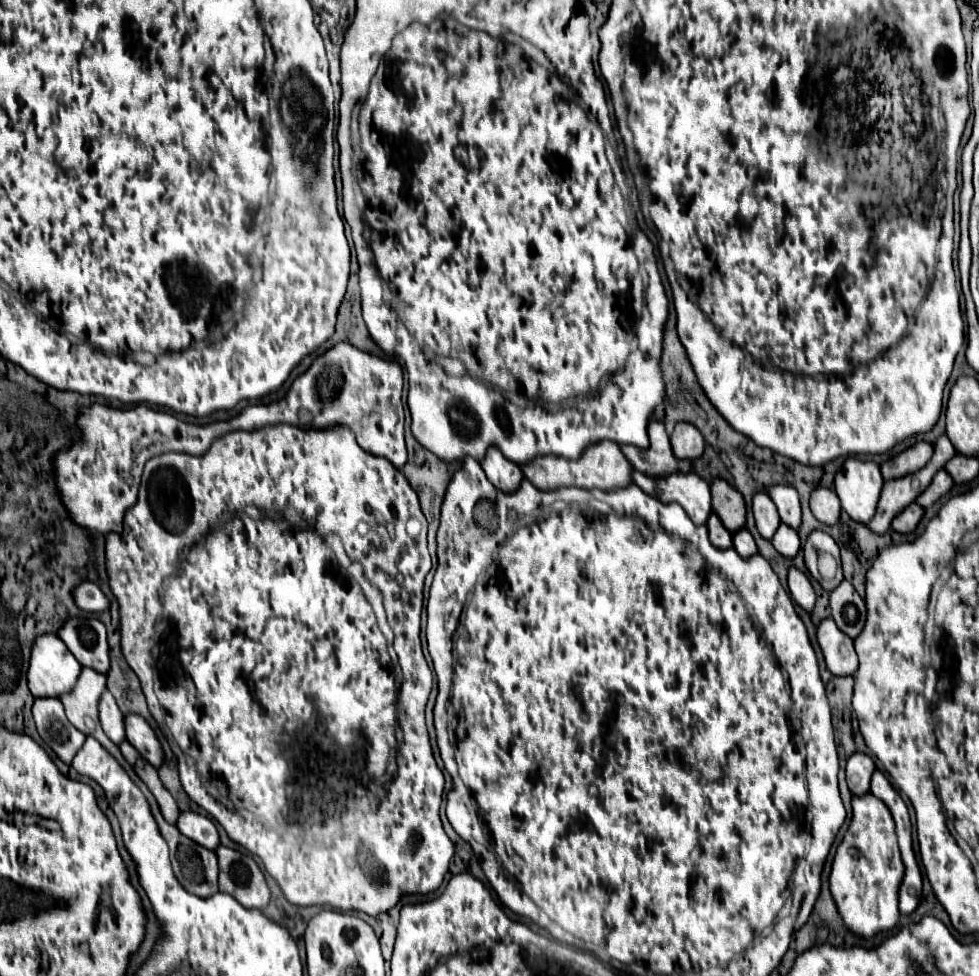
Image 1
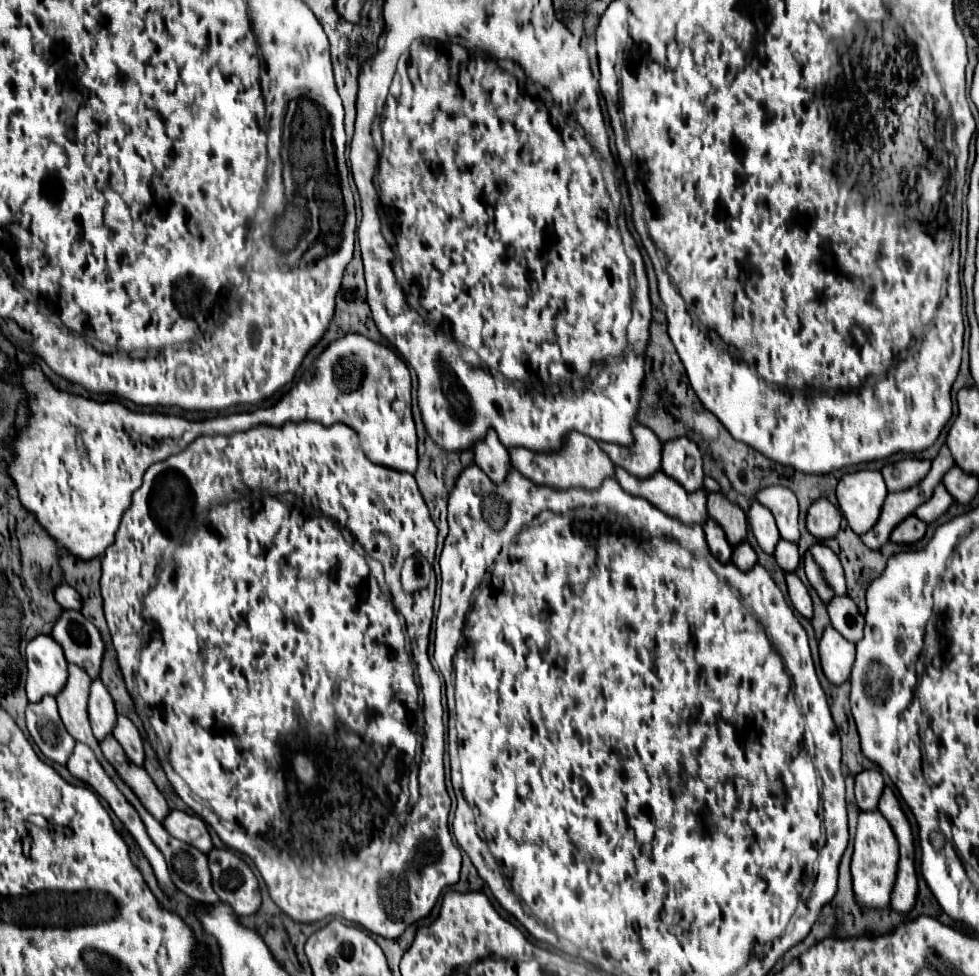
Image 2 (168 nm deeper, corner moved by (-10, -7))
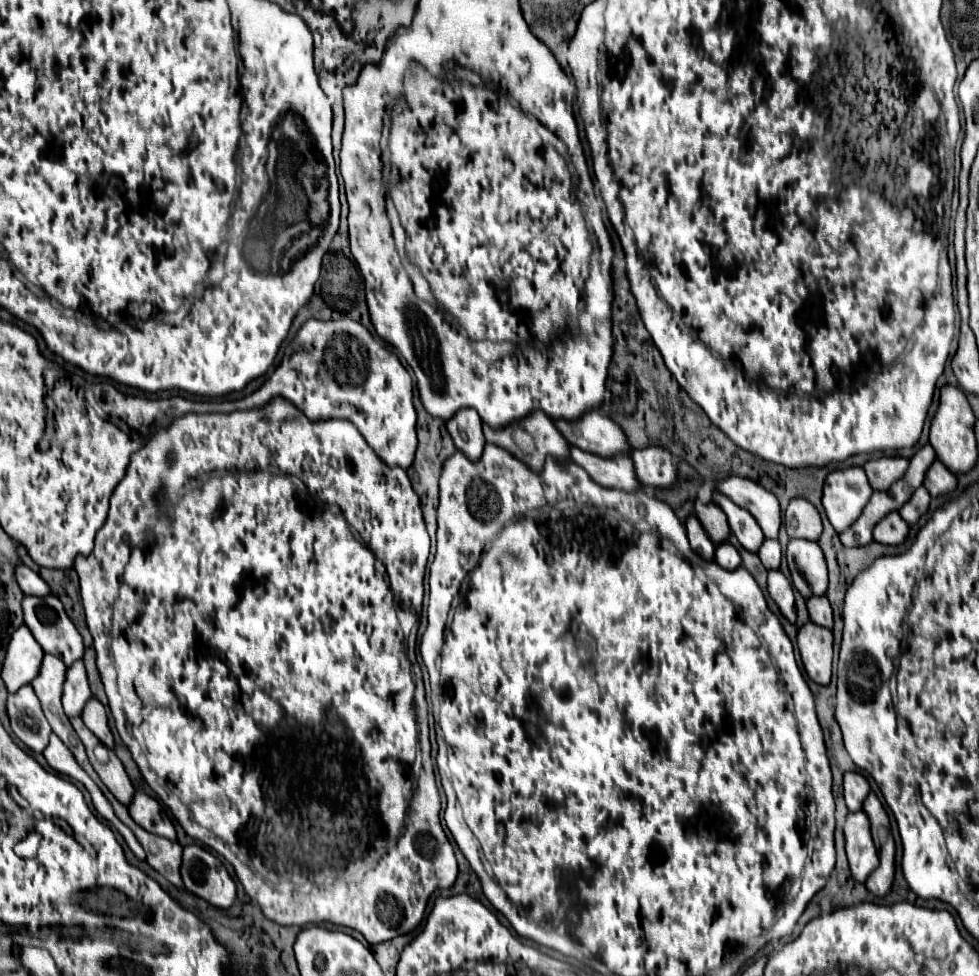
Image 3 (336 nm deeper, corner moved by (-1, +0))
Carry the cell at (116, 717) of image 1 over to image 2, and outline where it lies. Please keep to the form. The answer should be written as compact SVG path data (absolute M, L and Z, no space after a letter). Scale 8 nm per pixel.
M94 678L90 684L90 696L88 696L88 720L92 734L96 740L104 738L112 732L112 726L116 724L116 708L112 706L112 696L100 682L100 678Z

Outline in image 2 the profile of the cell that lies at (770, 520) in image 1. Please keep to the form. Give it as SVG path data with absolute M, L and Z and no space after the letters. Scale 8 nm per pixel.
M756 500L750 504L750 510L746 512L748 524L752 528L752 534L758 542L758 546L766 552L772 554L772 550L776 548L776 542L780 540L780 534L776 530L776 522L772 522L772 516L768 514L768 510L764 510Z

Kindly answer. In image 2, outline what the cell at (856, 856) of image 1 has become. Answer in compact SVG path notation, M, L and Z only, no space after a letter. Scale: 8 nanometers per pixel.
M862 812L858 816L856 840L854 840L854 856L852 856L852 880L856 900L870 908L888 908L892 894L892 880L896 880L896 862L898 862L898 846L888 822L884 816L874 812Z

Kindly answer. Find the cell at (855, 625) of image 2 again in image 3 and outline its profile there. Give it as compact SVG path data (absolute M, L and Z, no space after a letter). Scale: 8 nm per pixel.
M813 595L807 599L807 609L809 609L809 615L811 615L811 621L821 625L821 627L827 627L827 629L833 629L833 609L831 609L831 603L825 595Z

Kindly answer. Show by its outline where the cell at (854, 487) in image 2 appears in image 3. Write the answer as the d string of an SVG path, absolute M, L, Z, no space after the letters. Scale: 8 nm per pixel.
M849 467L833 471L825 479L823 507L837 533L843 533L855 519L859 519L863 507L873 495L863 467Z

